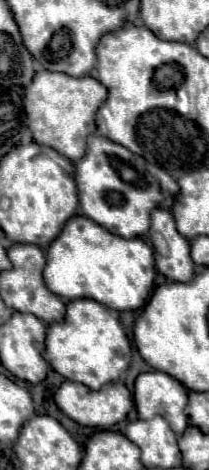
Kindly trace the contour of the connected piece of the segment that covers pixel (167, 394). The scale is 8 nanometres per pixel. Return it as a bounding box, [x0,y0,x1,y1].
[134,371,188,435]

